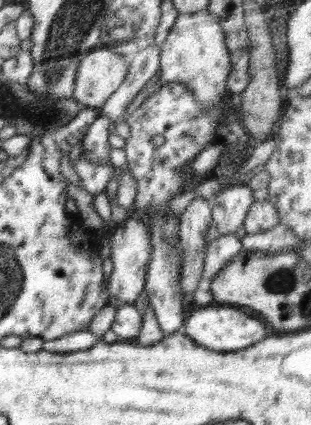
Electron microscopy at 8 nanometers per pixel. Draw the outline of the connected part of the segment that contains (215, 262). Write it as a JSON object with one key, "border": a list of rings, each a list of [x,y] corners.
{"border":[[[224,234],[214,238],[206,248],[201,281],[212,281],[213,277],[228,265],[240,250],[241,242],[236,234]]]}

